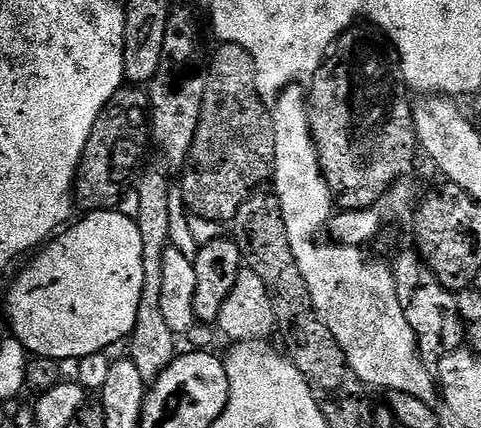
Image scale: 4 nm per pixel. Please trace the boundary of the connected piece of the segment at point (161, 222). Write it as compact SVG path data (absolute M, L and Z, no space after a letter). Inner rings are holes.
M162 168L159 169L149 170L140 179L139 186L137 186L137 181L133 189L133 197L135 193L133 216L141 231L145 279L141 291L141 303L137 303L137 323L133 323L133 331L129 338L129 346L131 345L129 359L137 363L137 371L141 371L141 379L145 379L148 383L159 378L161 371L165 371L165 367L169 367L169 363L177 356L177 350L175 350L177 334L169 328L161 308L161 279L163 278L165 251L172 241L171 185L167 182L166 175L168 174Z

